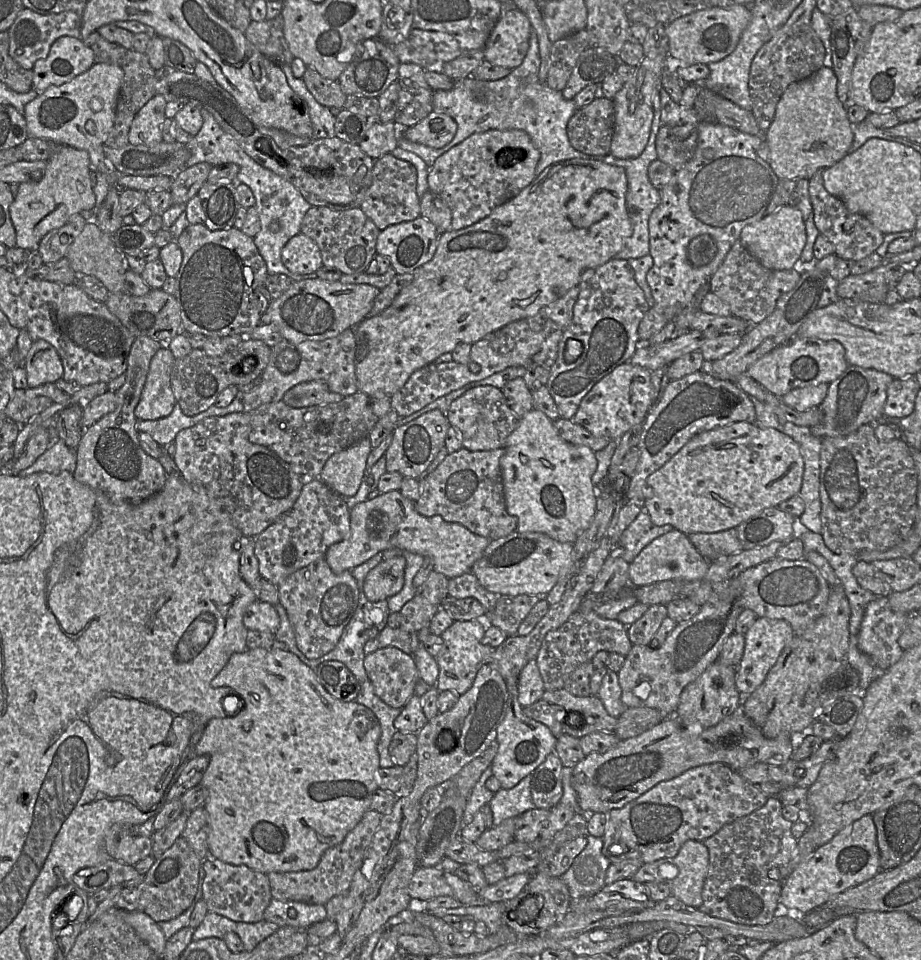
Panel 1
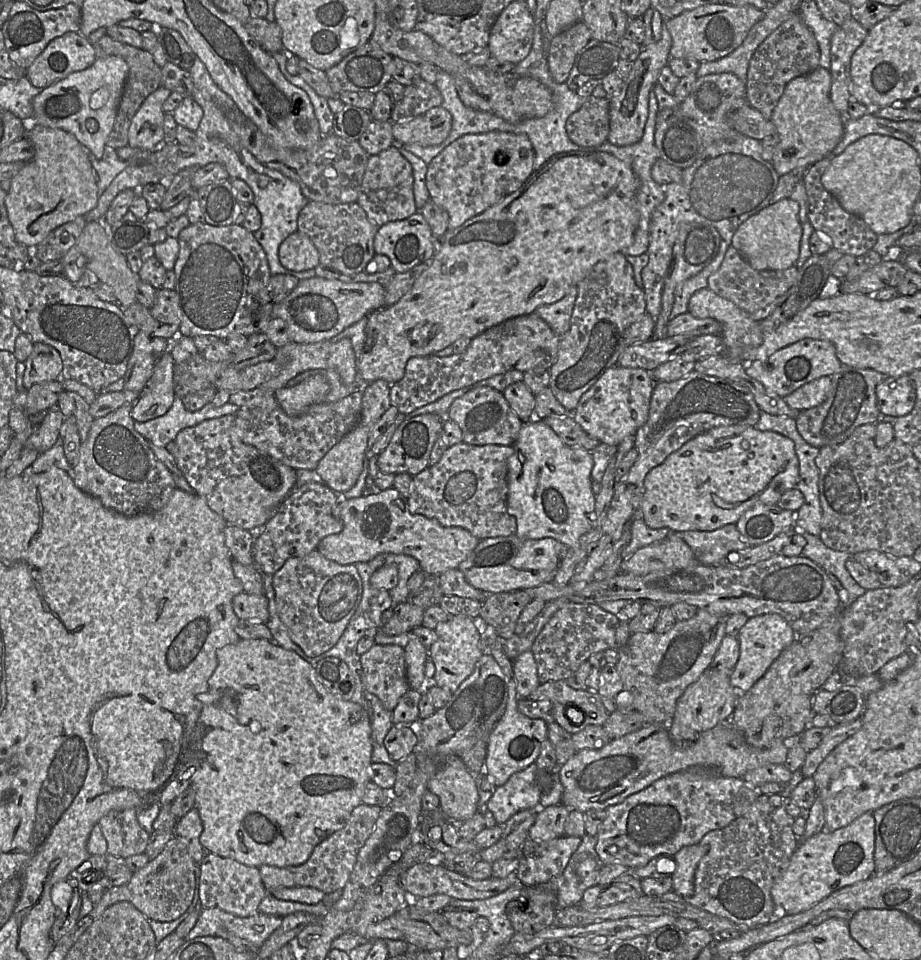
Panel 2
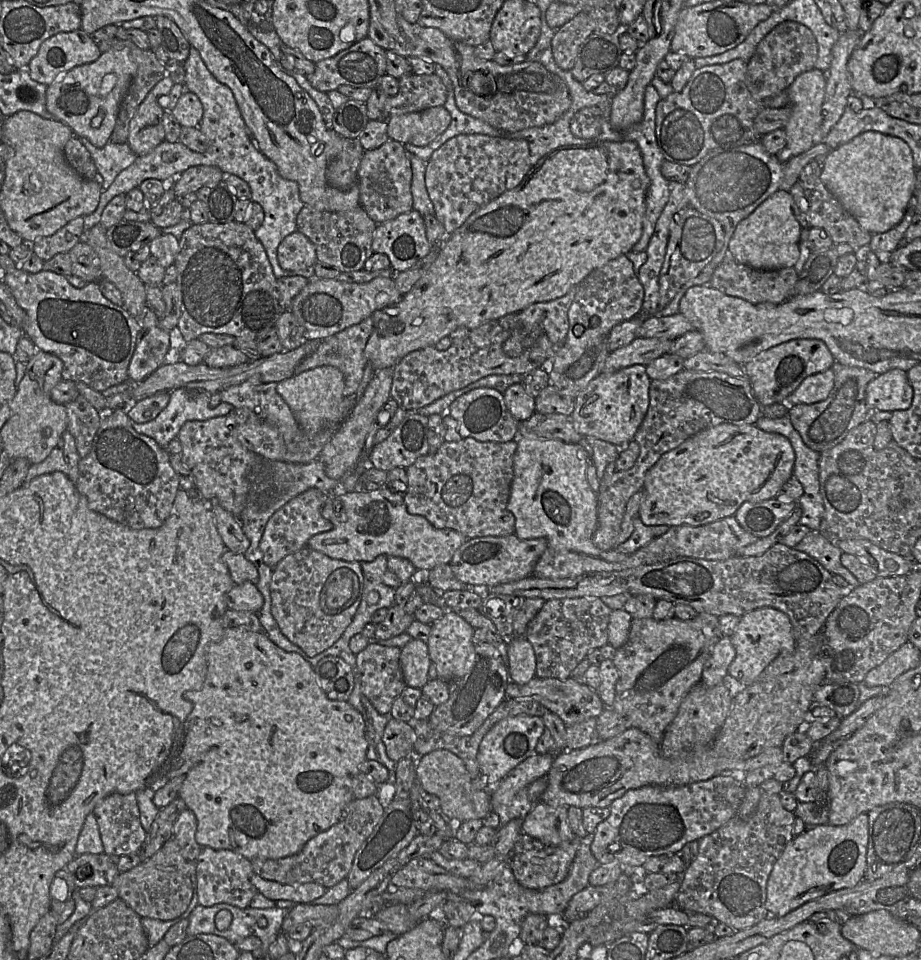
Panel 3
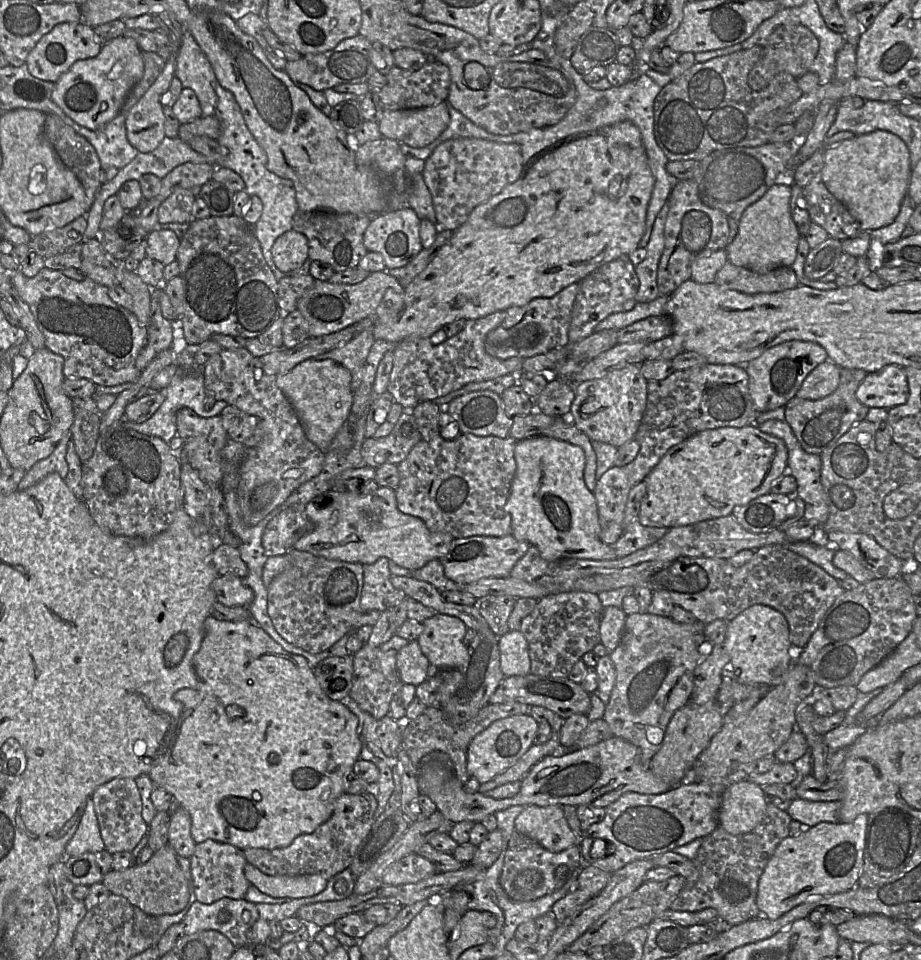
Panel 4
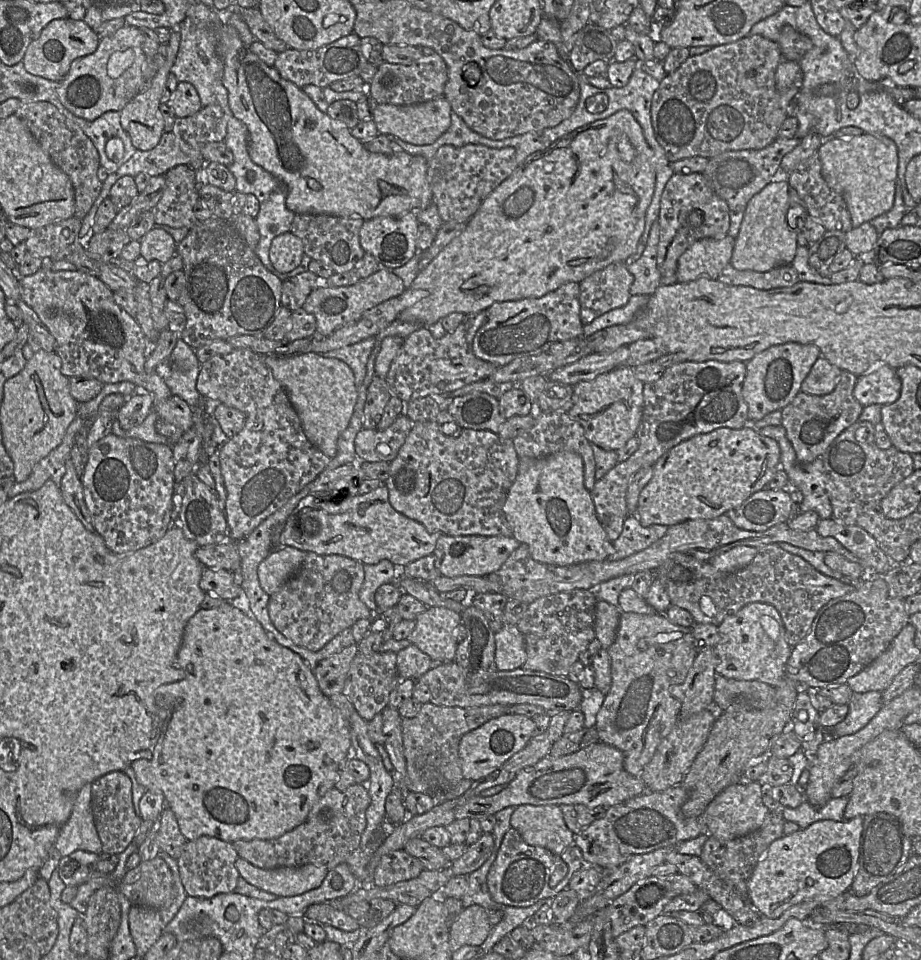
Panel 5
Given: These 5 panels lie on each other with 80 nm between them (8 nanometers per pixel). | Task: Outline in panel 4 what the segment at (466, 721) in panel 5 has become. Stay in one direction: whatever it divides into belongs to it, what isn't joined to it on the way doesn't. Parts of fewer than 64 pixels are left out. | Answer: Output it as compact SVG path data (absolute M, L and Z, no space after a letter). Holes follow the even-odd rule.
M520 702L488 704L467 723L456 726L452 724L439 706L427 706L417 718L409 721L403 727L402 747L406 750L411 762L419 768L424 756L432 751L442 751L449 755L453 762L455 774L461 783L465 784L471 776L467 771L467 750L473 738L490 726L493 722L513 715L529 714L530 705Z

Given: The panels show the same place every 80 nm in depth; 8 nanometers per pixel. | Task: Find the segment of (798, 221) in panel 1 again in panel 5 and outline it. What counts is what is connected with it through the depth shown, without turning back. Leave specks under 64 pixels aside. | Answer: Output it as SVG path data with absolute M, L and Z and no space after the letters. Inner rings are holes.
M772 181L748 202L730 261L737 270L768 272L794 260L798 243L796 231L787 222L789 188L786 181Z

